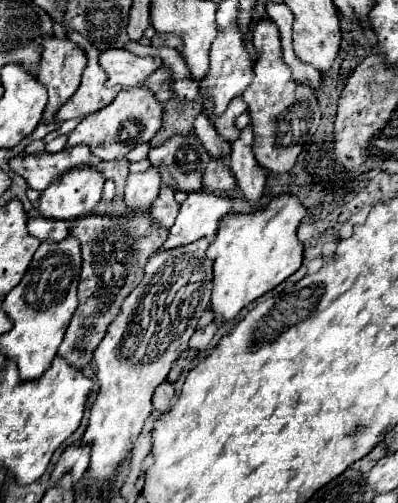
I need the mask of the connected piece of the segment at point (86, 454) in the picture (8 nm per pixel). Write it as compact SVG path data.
M74 443L74 445L66 447L52 471L52 481L56 483L58 479L62 479L62 475L70 474L75 486L89 467L90 453L90 446Z

